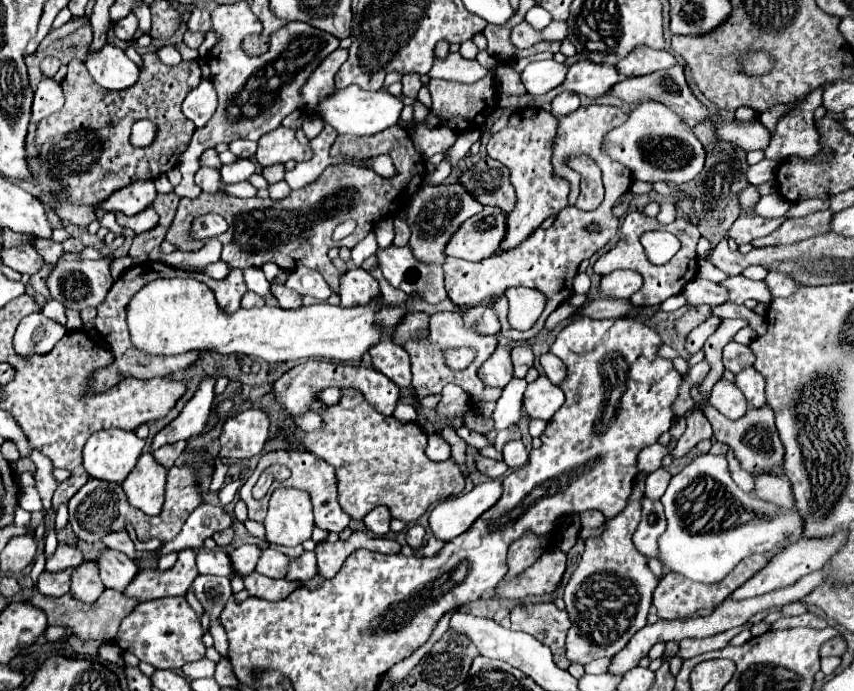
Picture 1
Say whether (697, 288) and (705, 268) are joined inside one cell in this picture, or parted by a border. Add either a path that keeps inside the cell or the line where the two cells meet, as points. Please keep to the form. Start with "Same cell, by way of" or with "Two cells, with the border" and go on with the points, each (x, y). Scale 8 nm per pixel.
Two cells, with the border (695, 277), (700, 277), (701, 279), (708, 279), (713, 283), (723, 283)

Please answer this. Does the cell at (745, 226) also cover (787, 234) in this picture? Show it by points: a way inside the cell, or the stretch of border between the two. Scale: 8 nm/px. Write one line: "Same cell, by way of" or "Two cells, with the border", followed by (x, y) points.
Two cells, with the border (751, 243), (754, 239), (767, 237), (770, 233), (777, 231), (778, 227), (781, 227), (782, 223), (784, 223), (785, 218)

